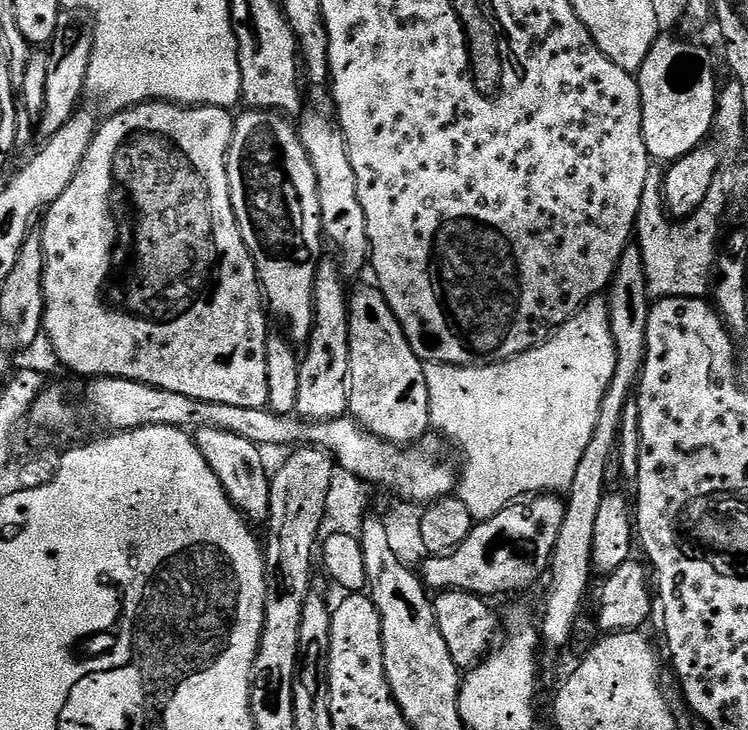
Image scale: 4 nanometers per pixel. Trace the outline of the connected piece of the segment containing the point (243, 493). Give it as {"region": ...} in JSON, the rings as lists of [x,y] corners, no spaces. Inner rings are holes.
{"region":[[[201,428],[194,436],[198,450],[226,490],[233,506],[249,521],[267,521],[270,510],[270,468],[264,465],[261,445],[218,428]]]}

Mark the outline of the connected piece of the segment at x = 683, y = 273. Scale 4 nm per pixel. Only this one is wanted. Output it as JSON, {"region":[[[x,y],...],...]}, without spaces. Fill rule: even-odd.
{"region":[[[656,170],[649,171],[646,190],[642,190],[642,202],[636,219],[635,243],[642,254],[646,270],[649,297],[665,300],[671,296],[709,295],[714,284],[714,265],[718,255],[718,237],[721,235],[720,215],[726,212],[726,196],[723,191],[709,192],[706,202],[693,216],[677,222],[664,208],[664,178]]]}

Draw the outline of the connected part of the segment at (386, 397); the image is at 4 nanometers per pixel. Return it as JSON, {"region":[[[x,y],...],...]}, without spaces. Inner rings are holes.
{"region":[[[364,284],[361,288],[352,288],[350,292],[350,299],[348,302],[348,321],[350,322],[350,374],[352,379],[348,385],[348,412],[351,413],[355,419],[359,420],[368,431],[372,432],[378,438],[388,440],[391,444],[399,444],[407,446],[416,443],[422,439],[423,436],[429,435],[430,425],[432,422],[432,415],[430,414],[430,394],[426,386],[426,374],[424,373],[425,361],[419,360],[414,354],[414,350],[410,346],[410,342],[406,338],[404,328],[398,322],[398,318],[394,314],[394,310],[390,310],[390,306],[386,302],[383,292],[379,287]]]}

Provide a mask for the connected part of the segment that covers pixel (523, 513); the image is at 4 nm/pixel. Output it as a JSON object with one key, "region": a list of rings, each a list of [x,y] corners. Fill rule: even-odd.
{"region":[[[536,494],[531,498],[525,499],[523,502],[513,502],[504,508],[498,514],[494,514],[488,520],[481,520],[473,527],[472,533],[466,538],[466,542],[462,542],[462,546],[458,546],[458,550],[454,550],[449,556],[428,556],[425,559],[424,572],[422,571],[422,579],[429,589],[432,590],[451,590],[453,592],[473,592],[475,596],[483,596],[485,598],[493,598],[492,596],[500,596],[503,592],[520,592],[523,588],[528,588],[531,584],[536,584],[540,580],[540,575],[549,571],[552,562],[552,551],[558,542],[558,530],[562,530],[562,518],[566,518],[567,503],[559,495],[556,494]]]}

